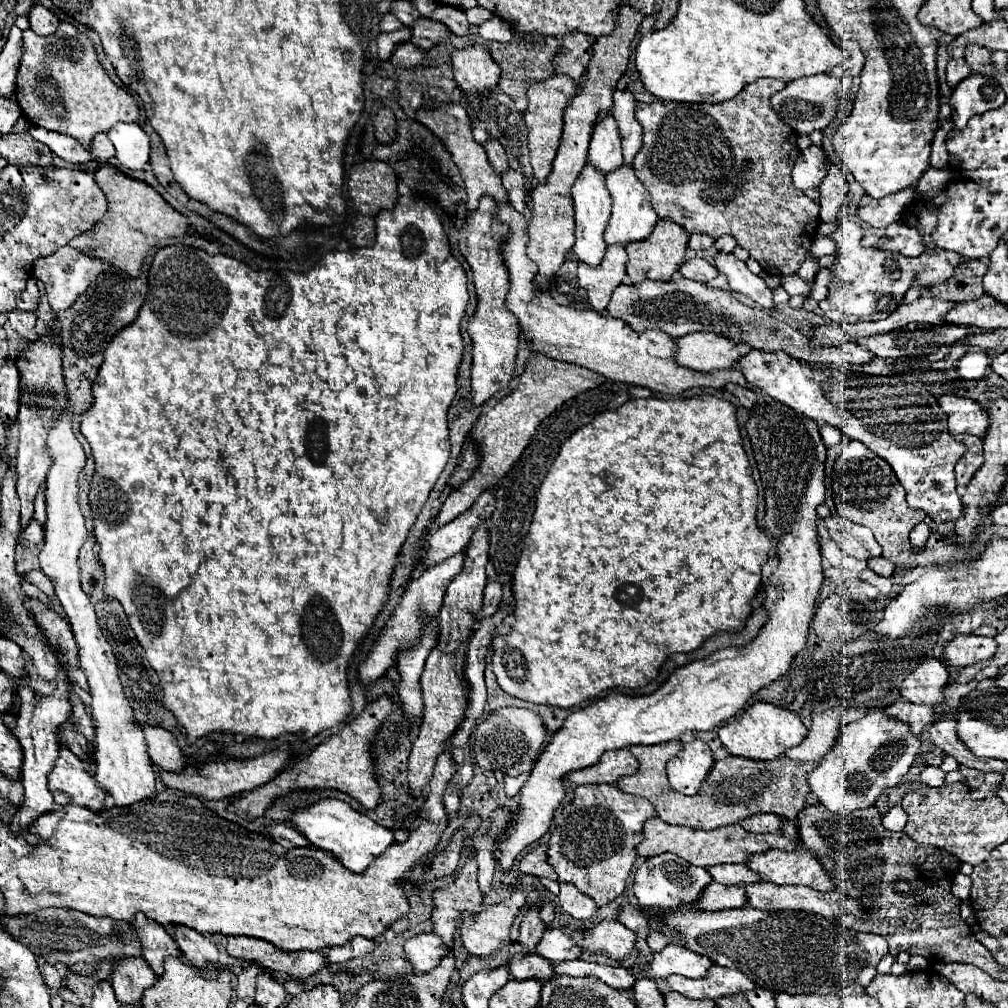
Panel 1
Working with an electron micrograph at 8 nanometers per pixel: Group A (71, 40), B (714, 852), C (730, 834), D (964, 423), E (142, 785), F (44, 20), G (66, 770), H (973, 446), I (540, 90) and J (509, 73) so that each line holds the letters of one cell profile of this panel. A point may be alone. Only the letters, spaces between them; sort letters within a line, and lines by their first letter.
A
B C
D
E
F
G
H
I
J

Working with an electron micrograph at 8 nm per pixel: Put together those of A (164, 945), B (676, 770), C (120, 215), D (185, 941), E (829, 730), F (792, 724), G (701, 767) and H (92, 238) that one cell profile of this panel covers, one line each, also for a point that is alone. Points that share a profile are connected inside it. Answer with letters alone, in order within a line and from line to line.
A
B G
C H
D
E
F

